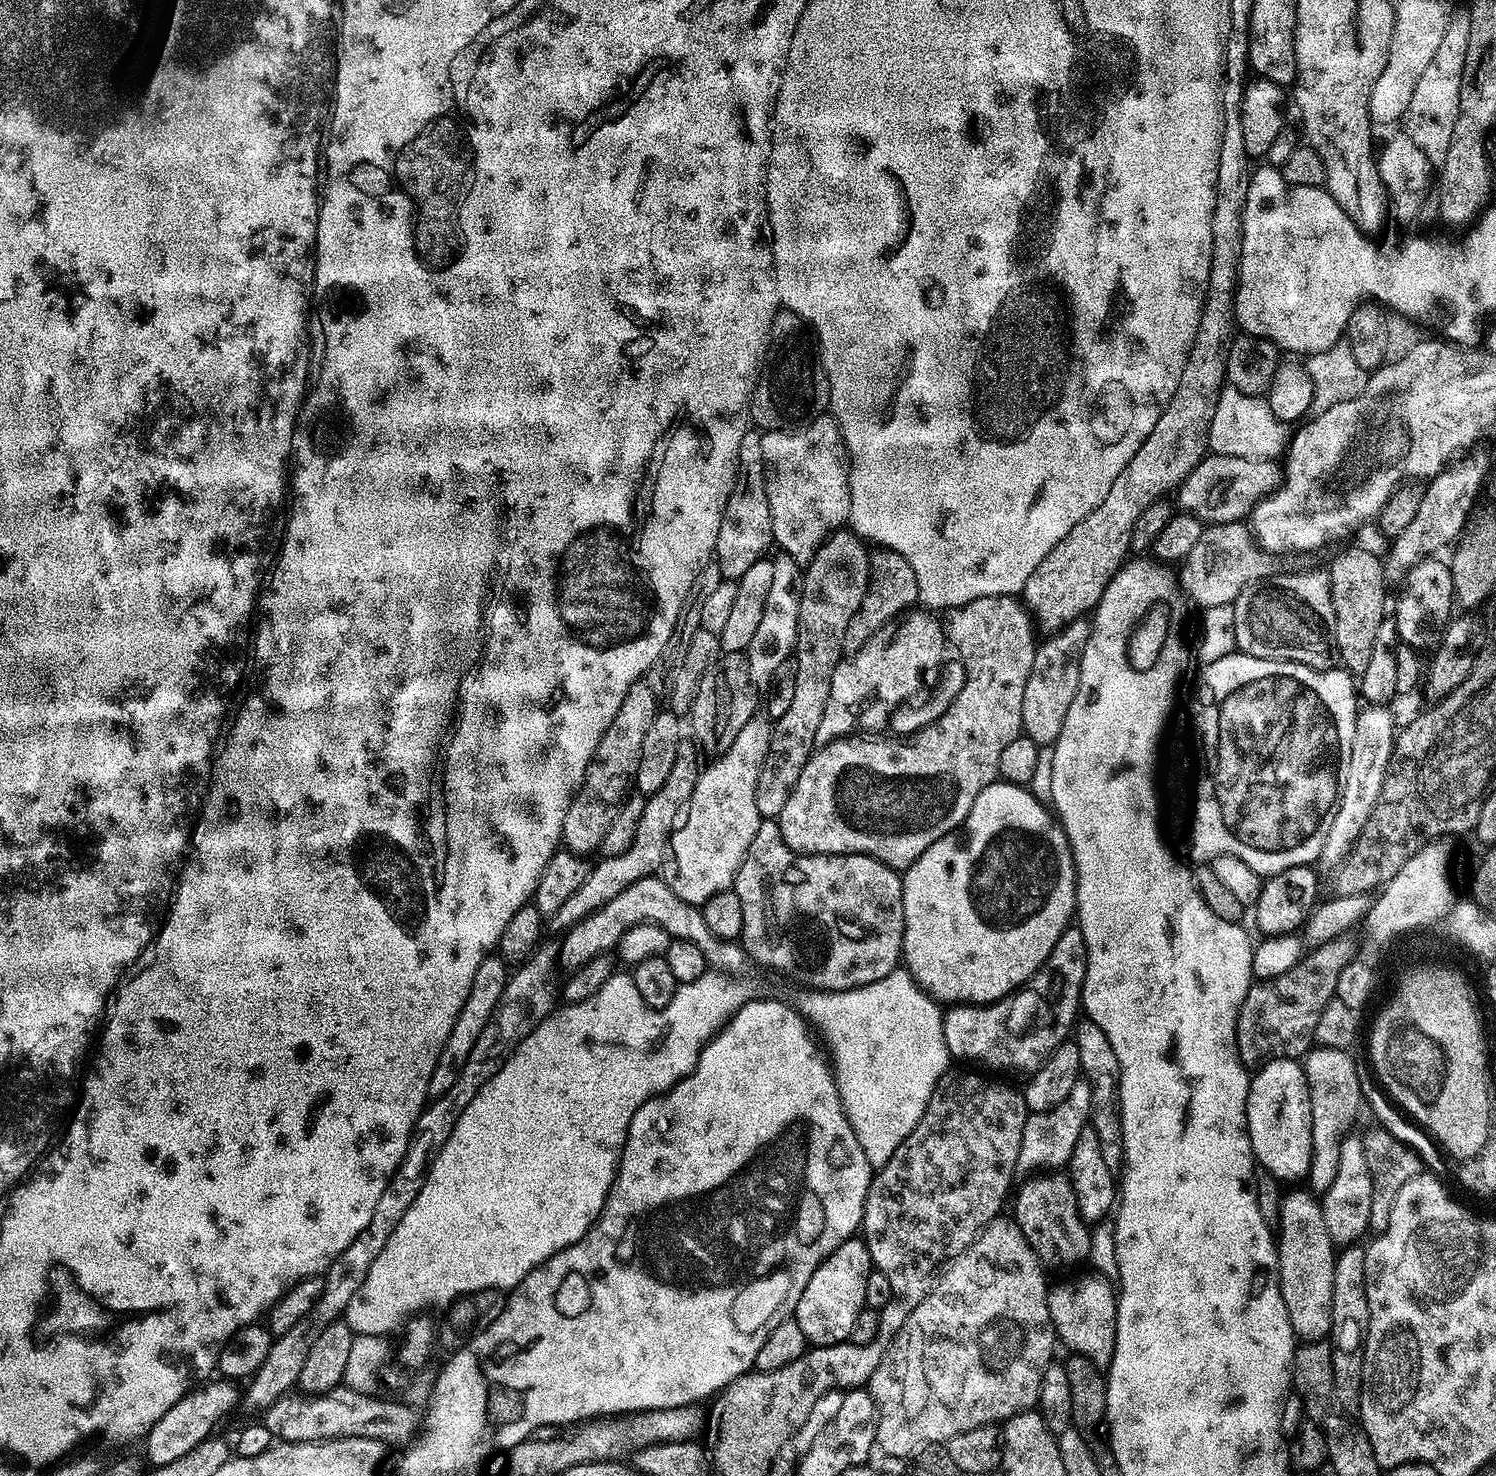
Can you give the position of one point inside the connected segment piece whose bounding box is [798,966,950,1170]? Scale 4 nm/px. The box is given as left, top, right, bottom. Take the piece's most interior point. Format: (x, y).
(885, 1038)

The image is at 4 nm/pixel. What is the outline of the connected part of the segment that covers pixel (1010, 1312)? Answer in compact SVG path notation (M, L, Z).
M1004 1219L991 1220L969 1248L948 1261L930 1294L914 1306L898 1330L866 1385L876 1404L875 1447L888 1456L907 1457L922 1442L943 1445L966 1430L1003 1422L1037 1407L1042 1374L1053 1363L1052 1351L1058 1348L1048 1309L1049 1285L1044 1284L1045 1269L1015 1219Z

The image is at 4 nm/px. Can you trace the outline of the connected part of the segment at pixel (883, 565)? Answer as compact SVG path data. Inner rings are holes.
M880 548L876 553L873 551L868 570L868 589L862 598L862 606L858 606L854 618L850 618L850 626L846 626L844 652L848 654L857 652L873 634L891 625L919 599L918 578L914 578L914 570L910 568L910 562L906 562L902 554L892 552L889 548Z

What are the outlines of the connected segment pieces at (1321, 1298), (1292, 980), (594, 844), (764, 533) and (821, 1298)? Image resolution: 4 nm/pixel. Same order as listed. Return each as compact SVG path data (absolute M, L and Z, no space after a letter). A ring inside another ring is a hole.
M1311 1191L1283 1193L1276 1241L1276 1269L1280 1272L1282 1302L1290 1314L1294 1334L1304 1342L1323 1340L1332 1330L1334 1266L1338 1255L1326 1230L1320 1200Z
M1345 934L1313 947L1305 951L1299 962L1290 966L1290 970L1278 974L1272 980L1256 980L1252 983L1236 1020L1236 1048L1239 1050L1240 1060L1247 1067L1255 1067L1269 1059L1299 1059L1307 1053L1318 1015L1335 997L1338 974L1346 970L1351 960L1357 959L1356 944L1351 938L1351 935Z
M646 682L632 684L622 700L622 706L618 708L614 722L610 722L606 734L602 736L602 742L598 744L598 750L586 770L584 784L572 799L570 810L566 810L562 844L575 856L588 858L591 852L599 853L600 843L614 822L618 805L633 787L638 762L642 758L642 742L658 711L656 704L658 697Z
M750 430L742 438L740 457L736 467L734 490L724 507L724 517L718 526L718 542L714 563L720 567L721 577L725 580L737 581L754 562L765 559L764 552L773 547L772 519L770 518L770 502L764 489L764 463L762 462L761 433Z
M853 1238L842 1242L842 1246L831 1252L820 1263L818 1270L810 1274L810 1282L806 1282L806 1290L802 1290L802 1298L798 1298L794 1313L809 1345L842 1344L848 1340L858 1314L866 1306L866 1278L870 1278L873 1270L870 1250L863 1239Z

